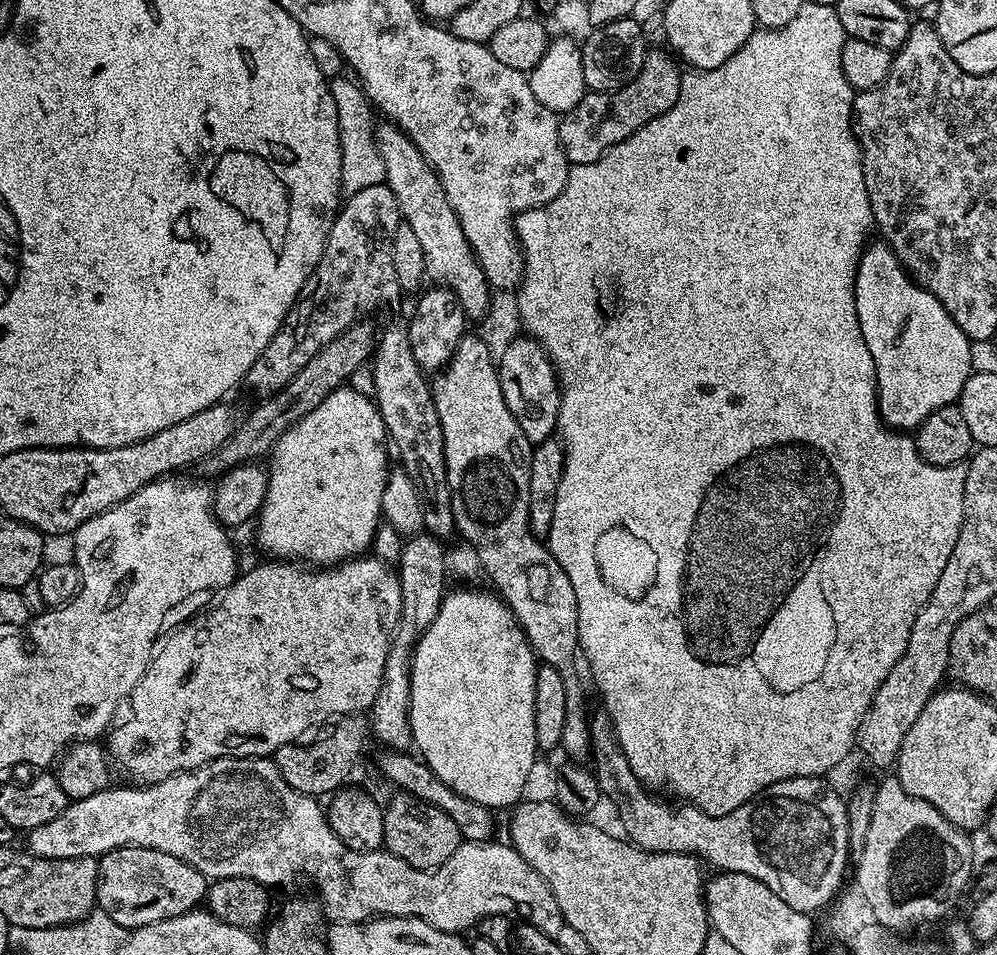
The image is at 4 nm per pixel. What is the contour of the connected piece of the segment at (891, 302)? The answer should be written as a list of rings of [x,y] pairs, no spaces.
[[[883,242],[869,243],[860,256],[856,271],[856,313],[862,338],[866,338],[870,358],[874,358],[876,405],[880,408],[880,419],[889,428],[915,430],[923,420],[930,418],[930,414],[934,414],[934,410],[959,401],[962,386],[966,386],[966,378],[973,373],[970,362],[972,341],[960,329],[958,322],[946,314],[942,302],[913,281],[894,250]]]

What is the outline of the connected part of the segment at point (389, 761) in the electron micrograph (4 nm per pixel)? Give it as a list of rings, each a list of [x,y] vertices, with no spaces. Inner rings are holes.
[[[380,750],[376,756],[376,764],[380,767],[381,774],[393,784],[393,789],[422,798],[426,802],[438,806],[438,810],[450,814],[450,818],[454,818],[454,826],[458,826],[464,840],[493,839],[493,809],[482,806],[482,802],[470,802],[470,798],[462,798],[462,794],[458,794],[450,786],[446,786],[446,782],[438,779],[430,770],[430,766],[425,764],[419,755],[408,750]]]

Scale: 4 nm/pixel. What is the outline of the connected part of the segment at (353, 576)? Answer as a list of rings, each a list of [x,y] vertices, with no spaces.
[[[361,554],[327,570],[313,570],[296,562],[268,563],[272,564],[260,562],[249,572],[240,572],[236,579],[223,589],[221,596],[224,597],[209,610],[208,616],[186,625],[181,632],[174,633],[165,642],[164,649],[162,644],[159,651],[153,655],[152,663],[136,684],[136,716],[130,717],[125,724],[117,723],[106,736],[107,755],[114,761],[115,767],[117,764],[132,779],[129,781],[133,785],[157,784],[166,778],[177,776],[180,772],[192,772],[223,756],[271,757],[282,746],[297,743],[303,737],[300,736],[303,732],[311,733],[317,726],[336,717],[363,713],[371,709],[372,703],[378,698],[378,690],[384,681],[392,635],[400,627],[402,614],[402,586],[397,569],[387,560],[379,560],[372,554]]]

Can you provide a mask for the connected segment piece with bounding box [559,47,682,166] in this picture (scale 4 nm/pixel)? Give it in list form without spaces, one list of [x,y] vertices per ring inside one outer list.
[[[653,47],[646,54],[640,73],[624,88],[617,92],[585,91],[582,102],[559,117],[560,137],[569,165],[598,162],[618,142],[630,140],[635,132],[642,130],[646,122],[666,114],[678,102],[681,90],[681,61],[671,51]]]

